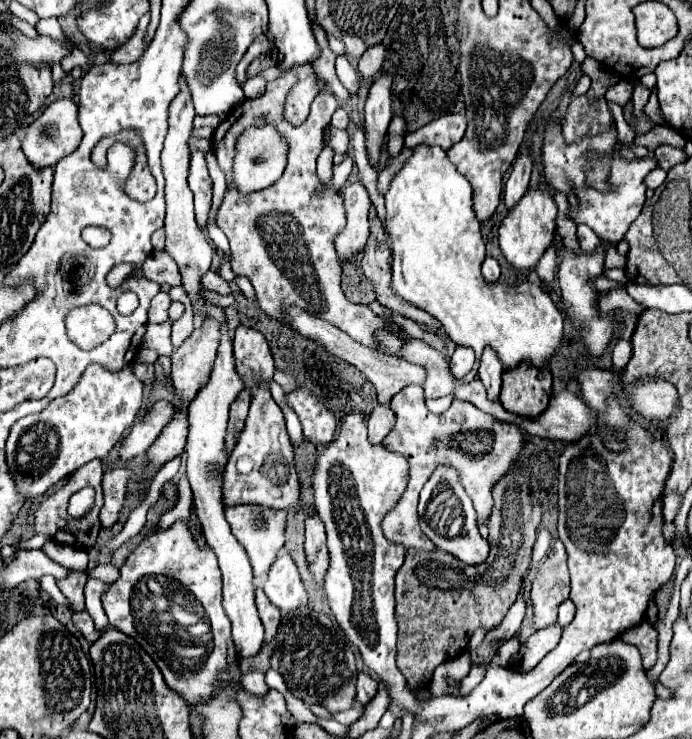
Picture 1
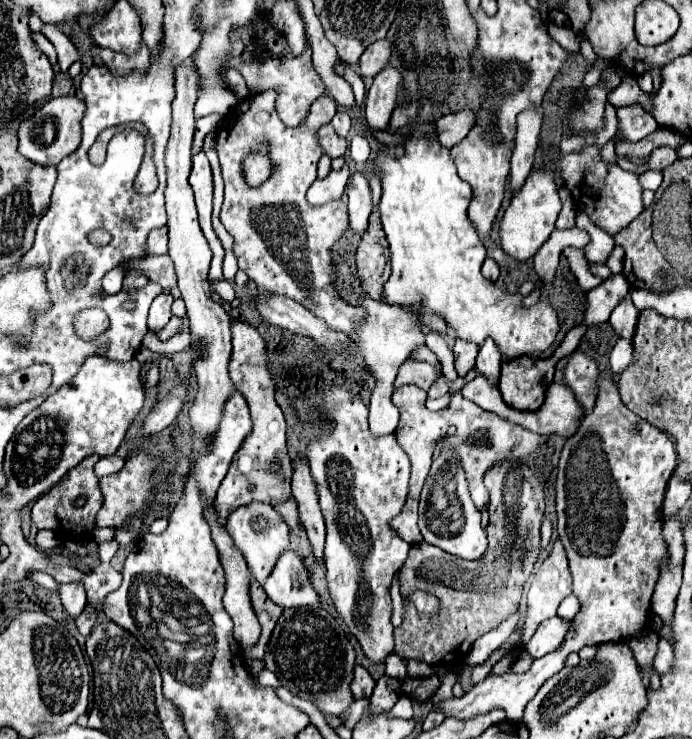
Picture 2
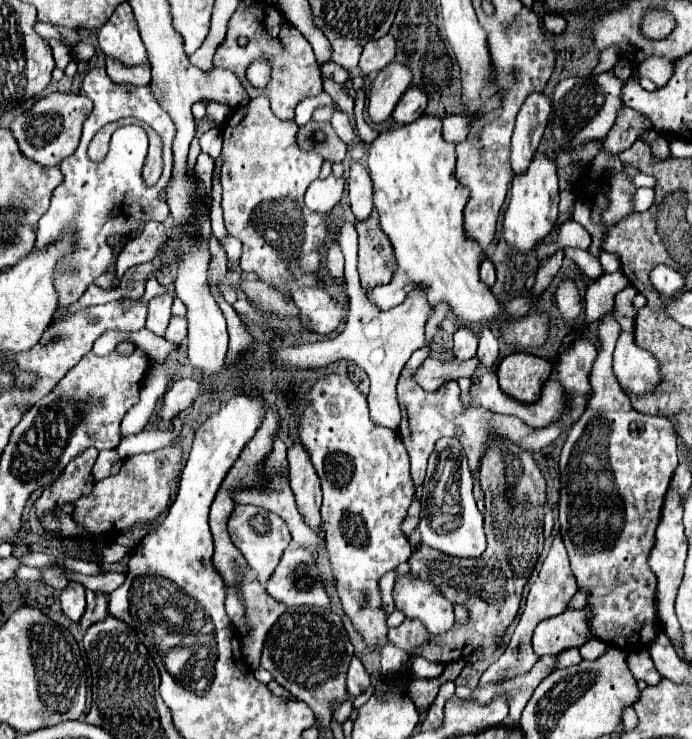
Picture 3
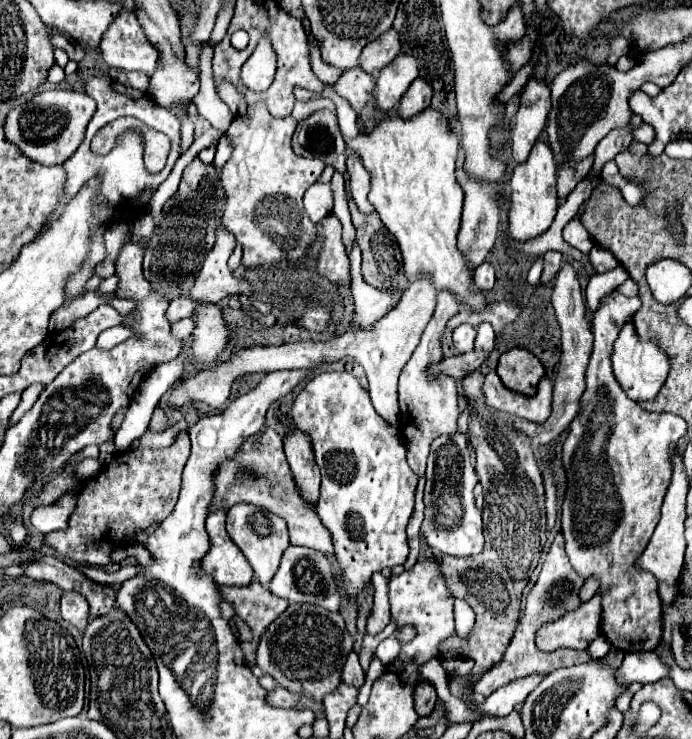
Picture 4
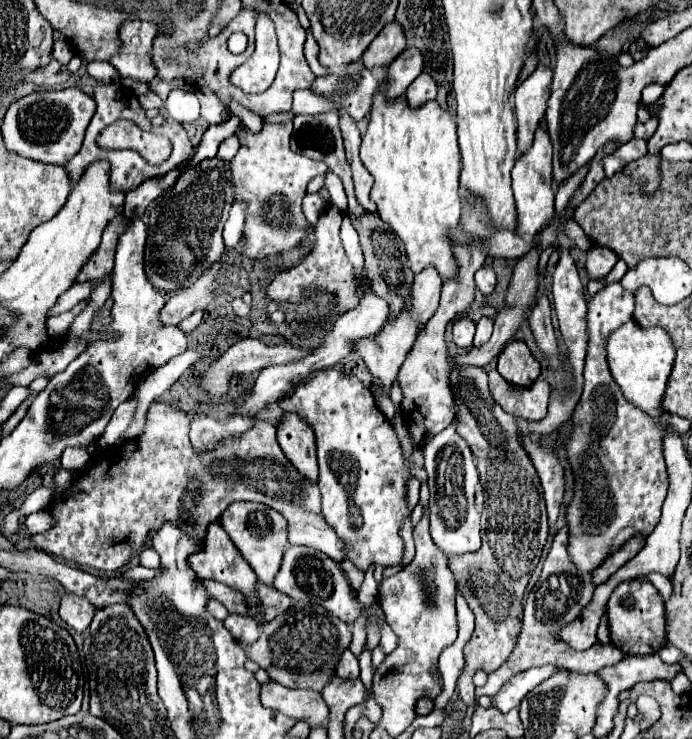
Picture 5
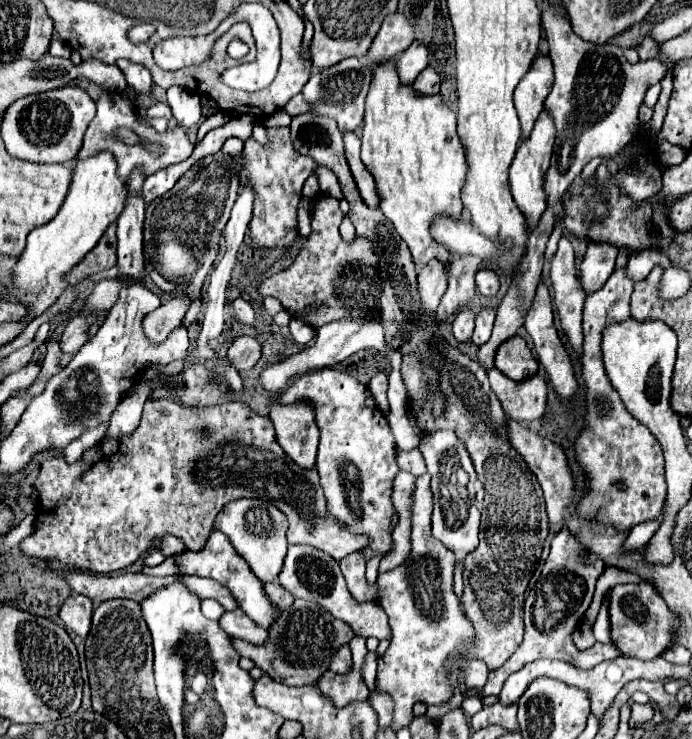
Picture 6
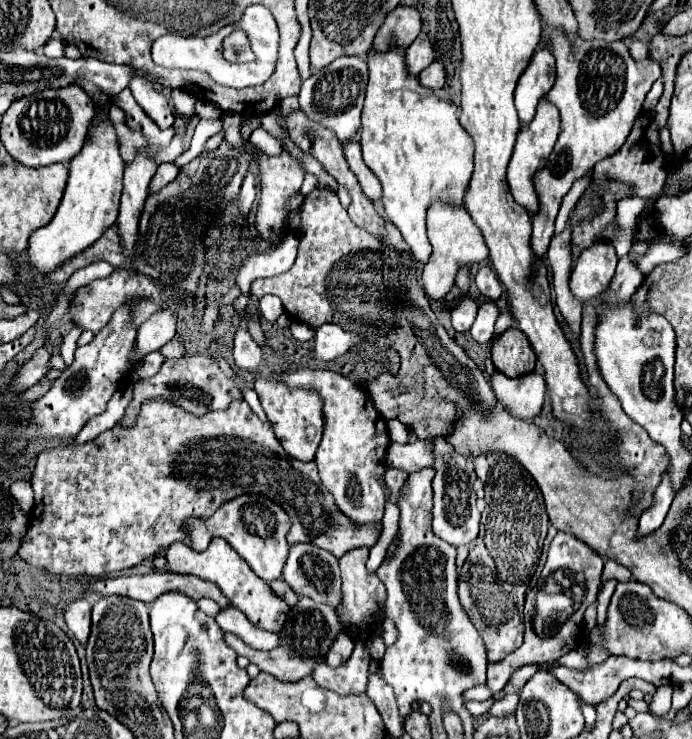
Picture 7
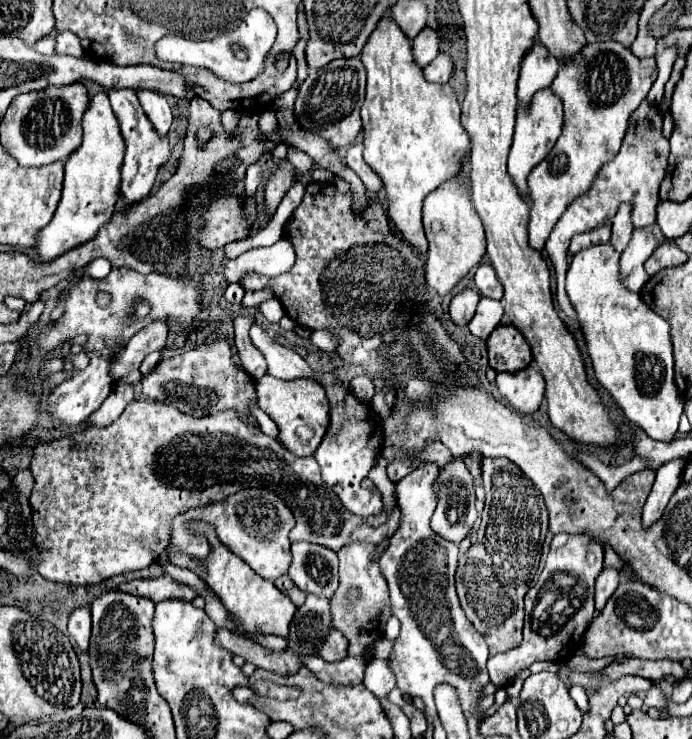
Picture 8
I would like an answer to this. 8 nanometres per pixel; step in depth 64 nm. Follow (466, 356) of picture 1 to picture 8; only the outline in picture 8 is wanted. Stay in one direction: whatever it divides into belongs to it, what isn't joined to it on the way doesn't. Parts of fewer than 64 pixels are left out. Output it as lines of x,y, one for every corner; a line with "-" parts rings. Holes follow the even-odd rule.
462,290
460,294
456,294
452,298
452,304
450,304
450,318
456,326
466,326
472,316
476,314
476,304
478,304
480,296
478,292
474,290

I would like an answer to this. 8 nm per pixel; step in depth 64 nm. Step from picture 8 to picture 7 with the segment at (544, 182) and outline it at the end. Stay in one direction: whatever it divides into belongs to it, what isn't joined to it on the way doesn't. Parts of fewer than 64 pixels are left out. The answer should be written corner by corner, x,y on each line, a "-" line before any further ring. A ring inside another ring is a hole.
556,28
550,34
550,52
556,58
556,82
546,98
558,108
562,130
546,168
534,176
540,212
532,218
530,248
538,260
548,252
548,244
554,234
554,218
570,186
598,160
612,156
622,148
634,120
642,112
648,90
662,76
658,62
648,58
642,62
632,60
622,40
604,42
582,40
578,36
570,38
562,28
-
588,108
592,108
592,114

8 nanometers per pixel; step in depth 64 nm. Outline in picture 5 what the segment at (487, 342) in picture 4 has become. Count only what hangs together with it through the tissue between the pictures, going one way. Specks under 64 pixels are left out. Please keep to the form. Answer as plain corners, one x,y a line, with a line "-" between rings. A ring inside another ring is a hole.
482,318
476,324
476,336
474,336
474,346
482,346
486,344
486,340
492,336
492,320
490,318

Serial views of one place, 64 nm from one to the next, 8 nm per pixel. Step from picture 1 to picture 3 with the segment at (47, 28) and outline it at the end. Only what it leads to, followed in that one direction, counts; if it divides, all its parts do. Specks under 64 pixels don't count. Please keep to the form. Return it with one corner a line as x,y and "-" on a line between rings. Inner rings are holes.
50,40
48,42
50,48
52,48
52,54
54,54
54,60
56,60
56,66
60,70
64,70
68,66
68,62
72,60
72,52
70,52
70,46
62,40

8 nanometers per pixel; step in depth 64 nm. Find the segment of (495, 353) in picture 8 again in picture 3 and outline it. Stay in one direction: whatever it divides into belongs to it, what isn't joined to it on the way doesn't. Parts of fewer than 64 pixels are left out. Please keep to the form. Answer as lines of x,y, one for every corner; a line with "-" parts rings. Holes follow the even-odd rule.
516,352
500,362
496,374
504,394
510,394
514,400
532,404
540,398
544,380
550,378
552,367
550,360

